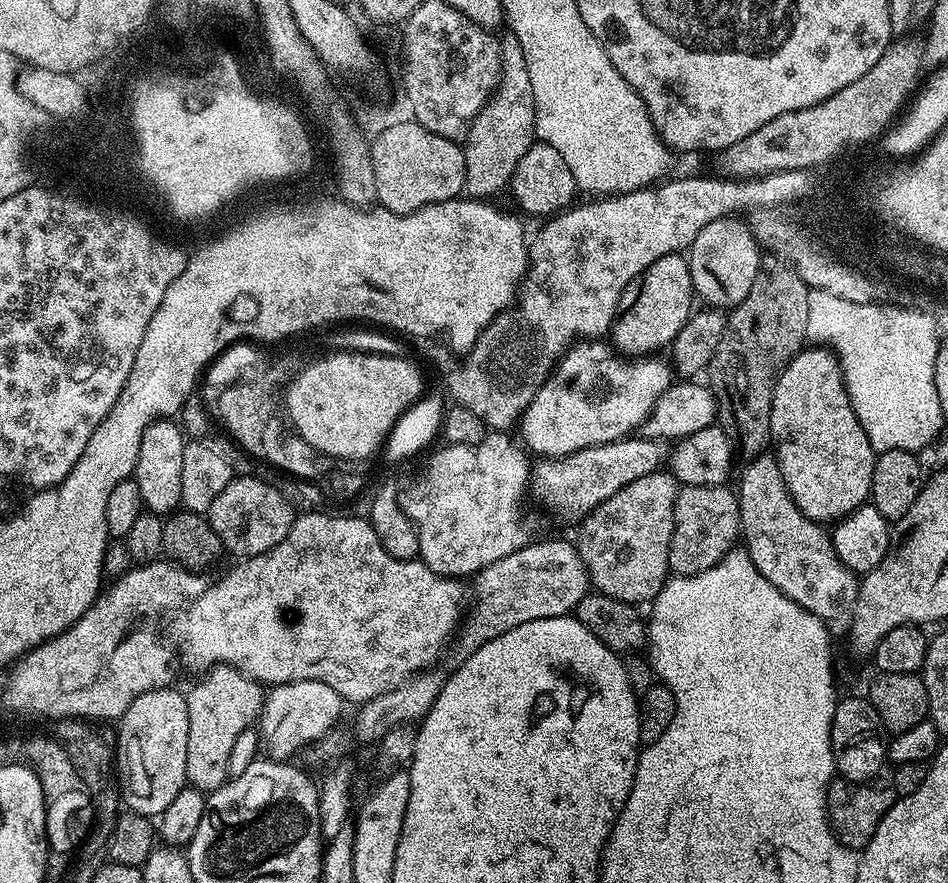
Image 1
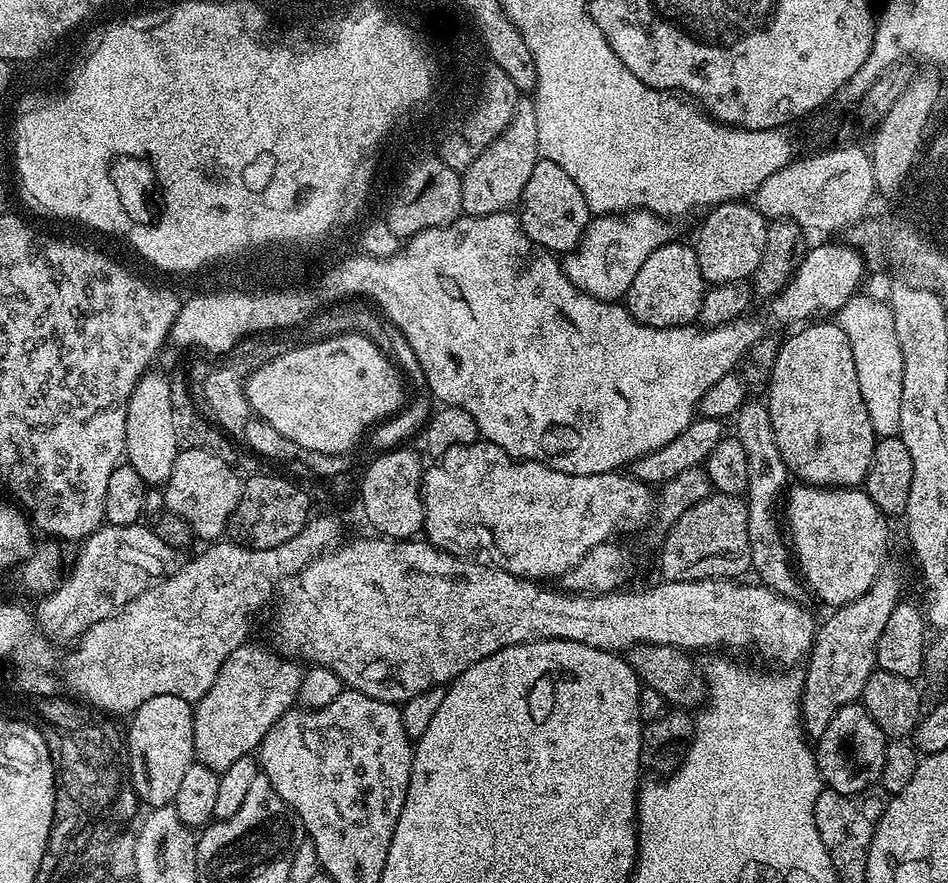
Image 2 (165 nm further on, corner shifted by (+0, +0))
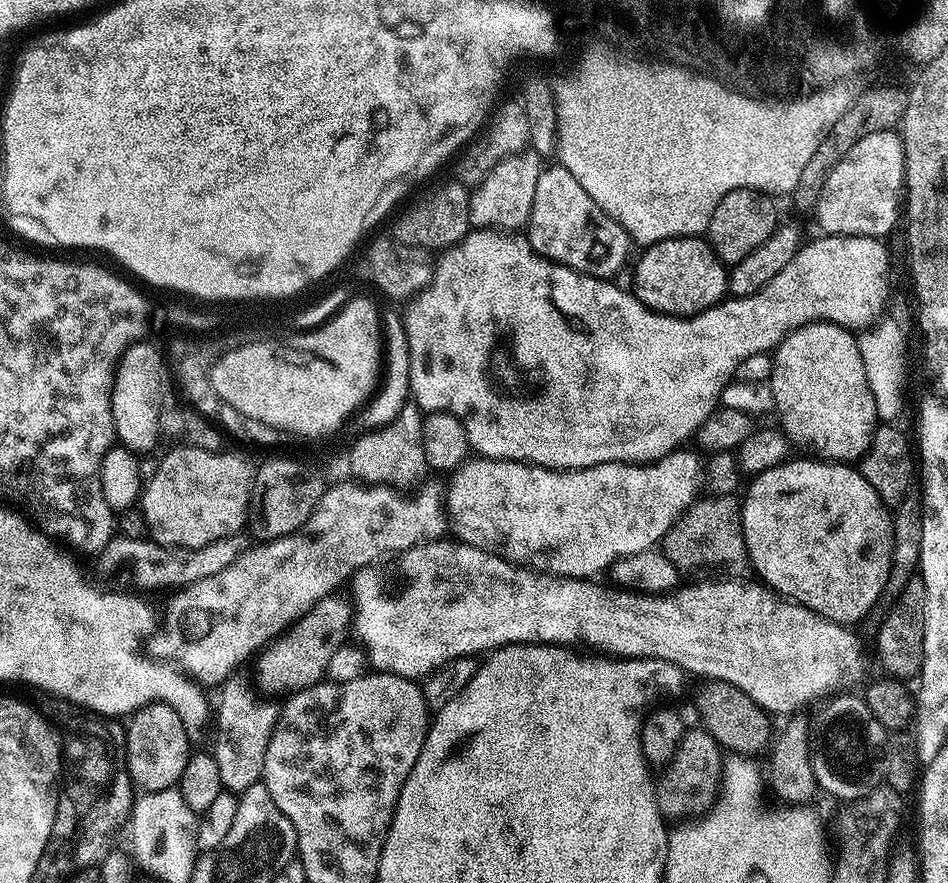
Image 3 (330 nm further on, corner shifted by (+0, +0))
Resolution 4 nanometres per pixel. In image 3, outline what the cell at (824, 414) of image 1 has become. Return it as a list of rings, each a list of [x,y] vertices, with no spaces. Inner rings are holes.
[[[821,322],[819,324],[807,324],[798,330],[790,332],[787,338],[774,350],[770,383],[772,385],[772,393],[774,394],[774,402],[776,403],[774,412],[775,415],[780,415],[780,421],[778,421],[779,427],[795,447],[797,444],[798,447],[805,448],[808,451],[805,453],[822,460],[833,462],[856,462],[866,454],[866,450],[872,441],[872,435],[876,433],[878,419],[875,410],[874,395],[871,393],[870,383],[866,380],[866,368],[863,366],[862,354],[859,353],[859,339],[849,329],[838,326],[837,324],[825,324]]]

